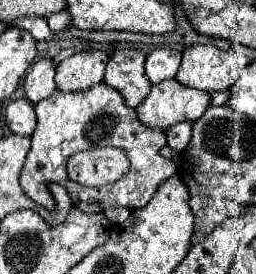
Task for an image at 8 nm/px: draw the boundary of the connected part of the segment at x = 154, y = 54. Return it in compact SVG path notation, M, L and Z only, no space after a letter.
M158 48L152 50L146 58L146 76L152 84L158 84L166 78L174 78L182 62L182 52L174 48Z

